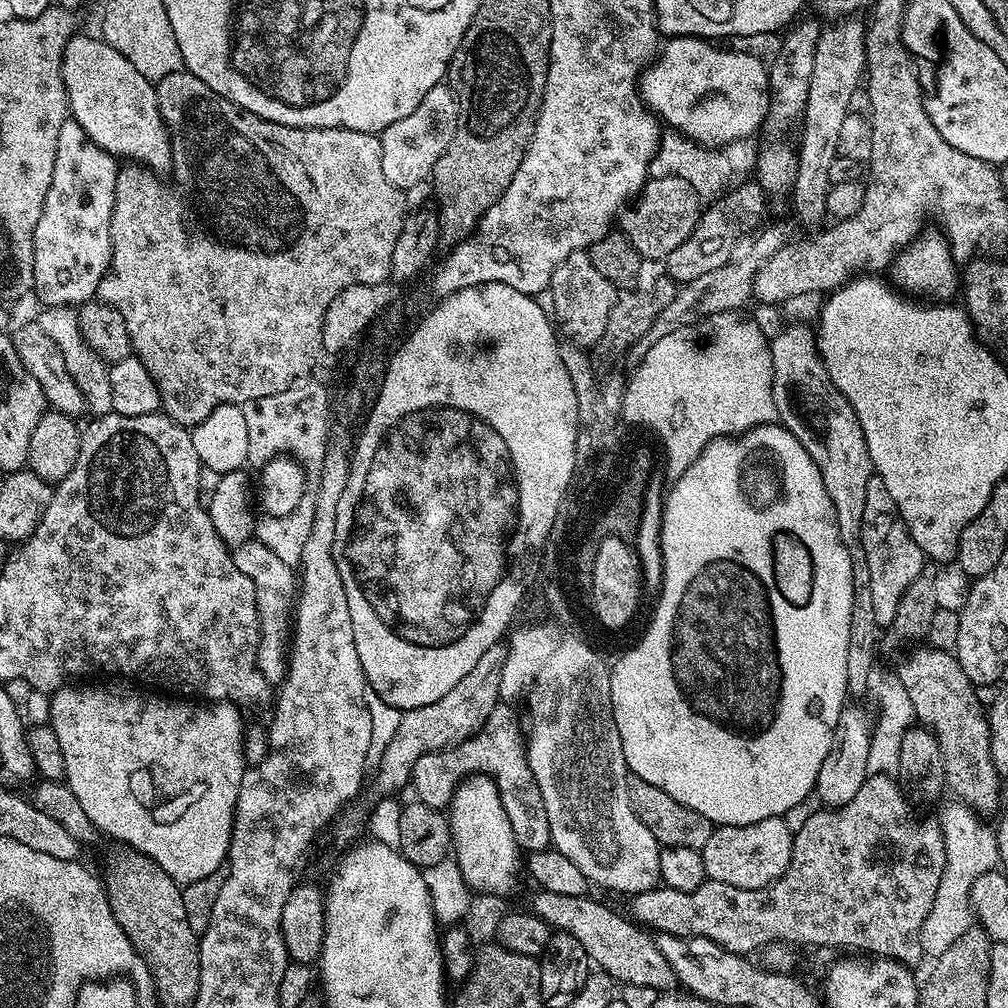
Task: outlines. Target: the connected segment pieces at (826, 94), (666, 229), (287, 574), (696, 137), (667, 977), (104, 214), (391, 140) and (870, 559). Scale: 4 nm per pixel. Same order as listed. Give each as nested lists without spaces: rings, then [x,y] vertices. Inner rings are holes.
[[[844,18],[833,28],[825,27],[820,33],[816,49],[814,50],[814,70],[810,70],[810,90],[806,94],[806,106],[802,124],[804,129],[800,132],[800,144],[798,143],[798,155],[796,157],[796,185],[792,187],[790,201],[796,207],[796,212],[809,224],[812,230],[819,229],[825,223],[828,216],[827,197],[830,187],[827,178],[827,167],[833,162],[840,148],[840,135],[844,132],[844,119],[848,116],[848,103],[856,92],[856,87],[861,87],[862,77],[866,72],[864,63],[864,34],[865,21],[860,18]]]
[[[666,177],[649,179],[639,196],[635,197],[625,207],[624,211],[620,213],[618,217],[618,228],[624,234],[625,238],[629,240],[631,246],[634,246],[634,250],[645,261],[656,260],[656,262],[662,262],[673,250],[678,250],[678,246],[682,246],[682,242],[686,242],[686,238],[690,238],[694,226],[700,220],[701,211],[702,201],[698,194],[694,192],[693,186],[683,181],[682,178]]]
[[[258,539],[247,540],[242,546],[231,549],[234,566],[254,582],[256,609],[260,615],[260,641],[256,655],[256,668],[268,679],[269,685],[283,684],[288,671],[286,640],[284,631],[290,628],[290,613],[298,596],[298,576],[294,568],[282,562],[273,550],[264,546]]]
[[[678,36],[659,49],[653,63],[644,69],[638,91],[649,112],[655,114],[667,127],[676,128],[694,143],[708,149],[723,149],[723,144],[744,140],[761,131],[768,118],[770,89],[768,68],[748,52],[731,52],[728,48],[715,48],[715,43],[695,36]]]
[[[543,890],[533,891],[532,904],[530,910],[538,918],[542,918],[548,923],[549,928],[556,932],[565,932],[574,938],[582,946],[584,955],[599,971],[611,976],[621,985],[652,987],[656,993],[668,994],[677,987],[674,970],[670,970],[670,962],[662,955],[662,950],[658,950],[655,939],[641,925],[633,922],[627,915],[619,916],[608,904],[603,904],[600,900],[591,900],[591,895],[585,894],[575,896],[574,894],[554,894]]]
[[[74,119],[64,121],[58,134],[58,150],[54,158],[54,174],[46,190],[42,214],[34,226],[34,296],[52,308],[64,308],[67,304],[79,306],[96,296],[102,278],[108,273],[112,257],[110,222],[114,210],[114,182],[118,171],[117,157],[97,146],[78,126]]]
[[[447,83],[434,85],[430,94],[426,94],[426,98],[418,102],[418,107],[412,113],[386,126],[386,130],[379,133],[382,174],[386,174],[388,181],[401,190],[414,186],[414,182],[429,179],[438,158],[446,154],[459,124],[460,101],[457,100],[455,92]]]
[[[875,474],[867,482],[866,506],[863,507],[861,524],[861,546],[866,550],[867,569],[870,570],[871,604],[874,615],[881,626],[894,622],[898,602],[902,602],[902,594],[922,574],[926,567],[926,557],[918,542],[909,534],[904,525],[902,514],[898,510],[898,502],[890,498],[890,490],[886,490],[886,482]]]

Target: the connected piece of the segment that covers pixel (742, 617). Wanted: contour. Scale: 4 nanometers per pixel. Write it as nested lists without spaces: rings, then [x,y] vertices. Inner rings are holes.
[[[779,422],[760,424],[757,428],[751,428],[749,432],[742,432],[734,436],[722,436],[718,440],[711,440],[704,448],[703,454],[683,472],[680,480],[671,485],[670,490],[672,490],[672,493],[669,494],[668,501],[664,504],[664,529],[660,532],[660,552],[664,555],[664,585],[660,588],[660,601],[656,604],[656,613],[653,614],[652,621],[649,622],[648,629],[644,632],[644,637],[629,652],[622,653],[617,658],[616,664],[614,660],[610,668],[612,673],[610,678],[612,709],[618,726],[618,734],[622,738],[622,750],[628,763],[628,771],[637,775],[638,778],[645,779],[646,782],[660,787],[666,794],[670,794],[671,798],[686,805],[690,810],[704,815],[716,826],[753,824],[754,822],[762,822],[766,818],[783,817],[784,812],[790,810],[790,806],[798,806],[798,802],[802,802],[802,798],[813,795],[818,770],[822,770],[822,762],[826,762],[826,754],[832,745],[832,736],[836,732],[836,727],[840,721],[840,713],[844,711],[846,701],[849,699],[846,658],[847,643],[850,642],[854,582],[851,576],[850,554],[847,553],[847,547],[840,540],[839,527],[836,525],[835,507],[832,505],[830,497],[827,496],[820,472],[816,469],[816,463],[812,461],[810,454],[803,449],[802,443],[798,442],[794,434],[788,432],[784,425]],[[775,442],[781,447],[780,452],[775,452],[772,448]]]

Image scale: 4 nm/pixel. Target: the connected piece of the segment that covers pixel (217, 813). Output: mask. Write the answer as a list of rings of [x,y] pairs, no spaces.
[[[84,684],[81,688],[68,688],[69,686],[61,686],[51,693],[50,703],[48,706],[48,715],[54,734],[58,738],[58,746],[62,746],[62,758],[66,762],[66,770],[64,771],[64,780],[68,785],[68,789],[74,794],[74,798],[78,798],[78,802],[82,802],[82,810],[86,810],[86,818],[90,818],[92,825],[97,828],[99,833],[113,836],[114,839],[120,840],[121,845],[135,849],[149,856],[154,862],[158,862],[158,866],[162,866],[162,870],[166,870],[166,874],[170,874],[170,878],[179,882],[181,885],[194,882],[198,878],[206,878],[206,874],[214,874],[214,870],[218,870],[227,861],[228,847],[232,841],[232,823],[236,821],[236,803],[238,802],[238,792],[242,786],[242,778],[246,771],[246,753],[244,751],[244,733],[246,725],[240,721],[241,709],[231,702],[193,702],[188,698],[169,698],[164,694],[156,694],[160,696],[143,696],[140,692],[135,692],[132,688],[107,688],[104,684]]]

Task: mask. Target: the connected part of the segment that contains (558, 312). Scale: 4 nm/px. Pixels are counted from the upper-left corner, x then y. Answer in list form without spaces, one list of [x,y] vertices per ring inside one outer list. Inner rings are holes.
[[[582,251],[570,254],[570,258],[566,258],[566,262],[558,266],[558,270],[554,270],[547,290],[553,295],[552,316],[559,331],[563,335],[565,332],[572,344],[579,345],[585,350],[590,349],[606,329],[606,322],[610,319],[611,308],[615,306],[618,289],[598,274],[587,251]]]

